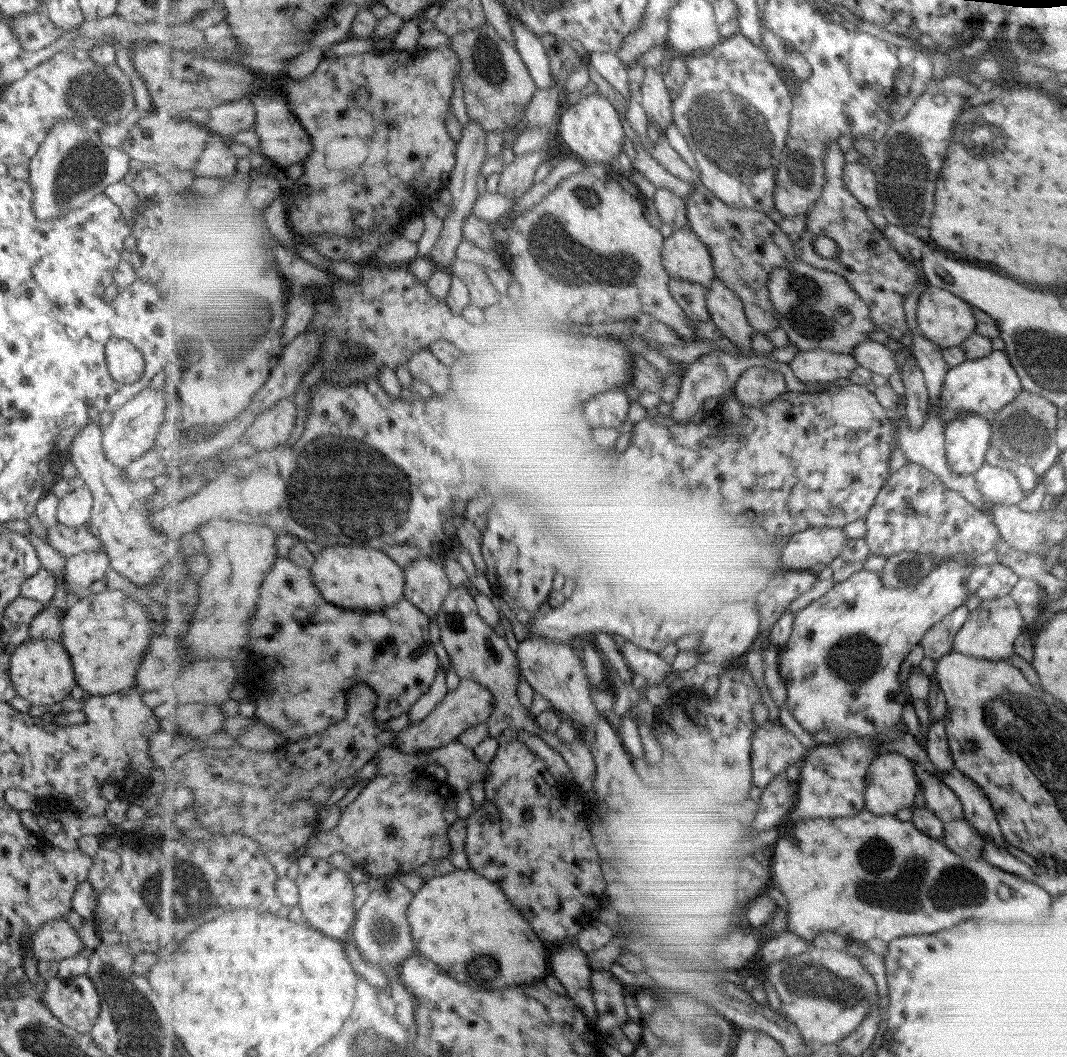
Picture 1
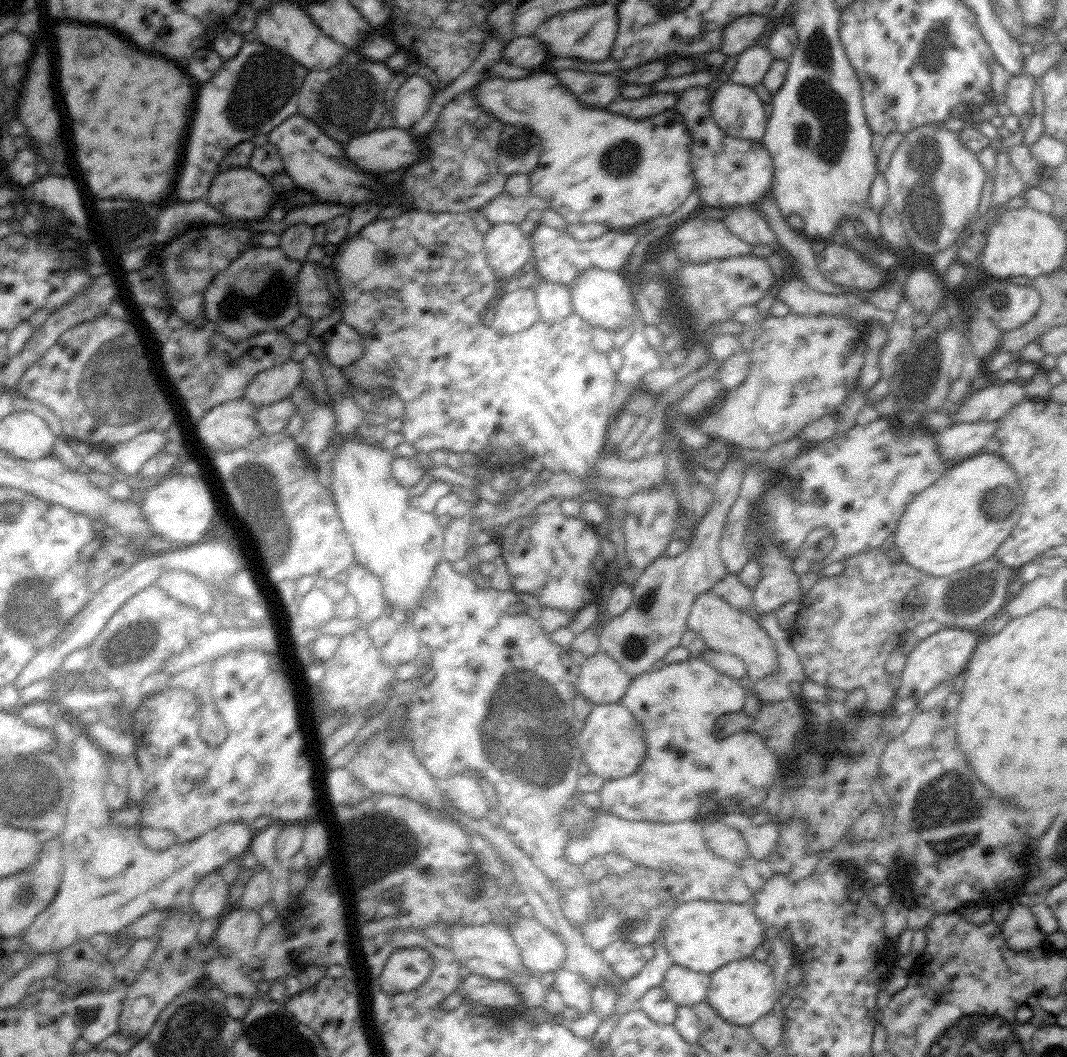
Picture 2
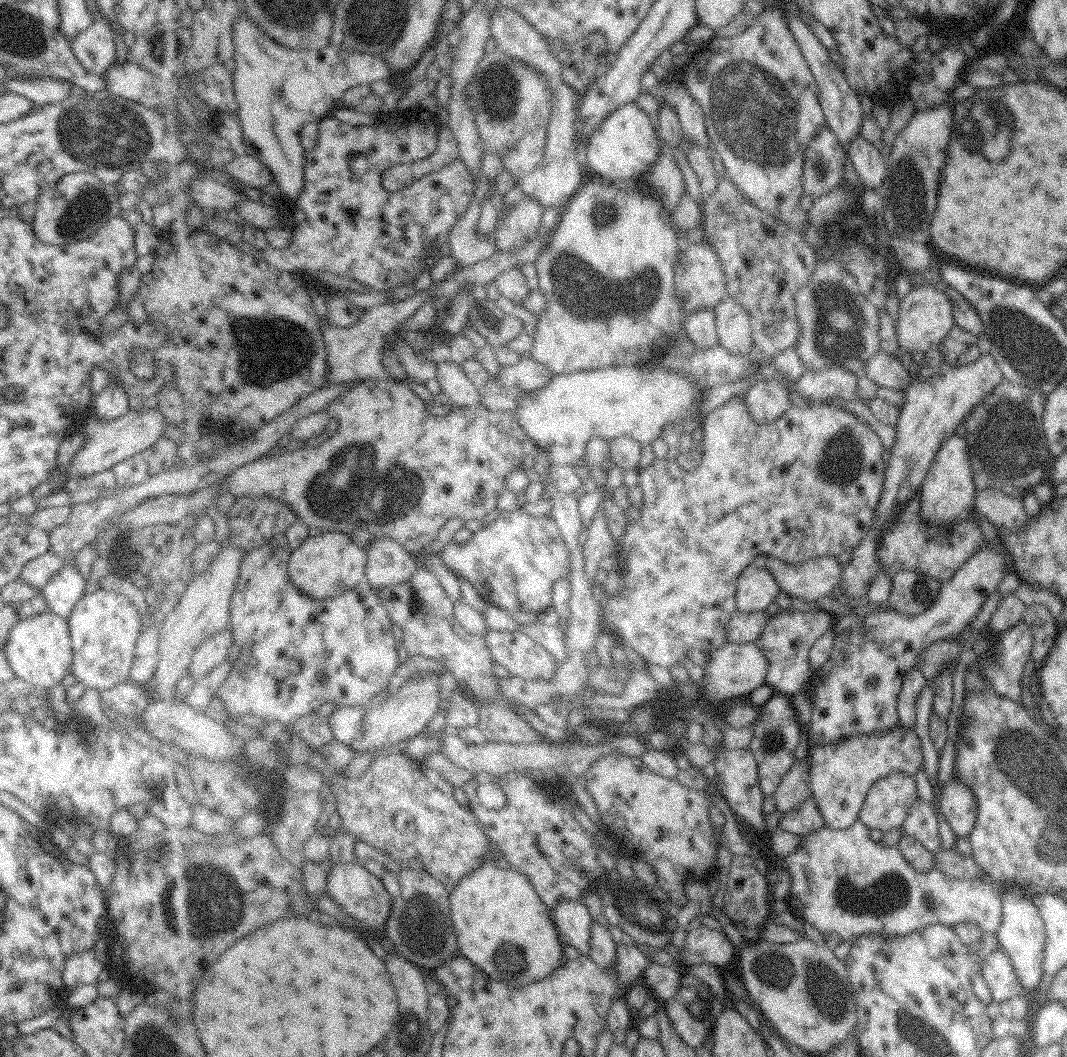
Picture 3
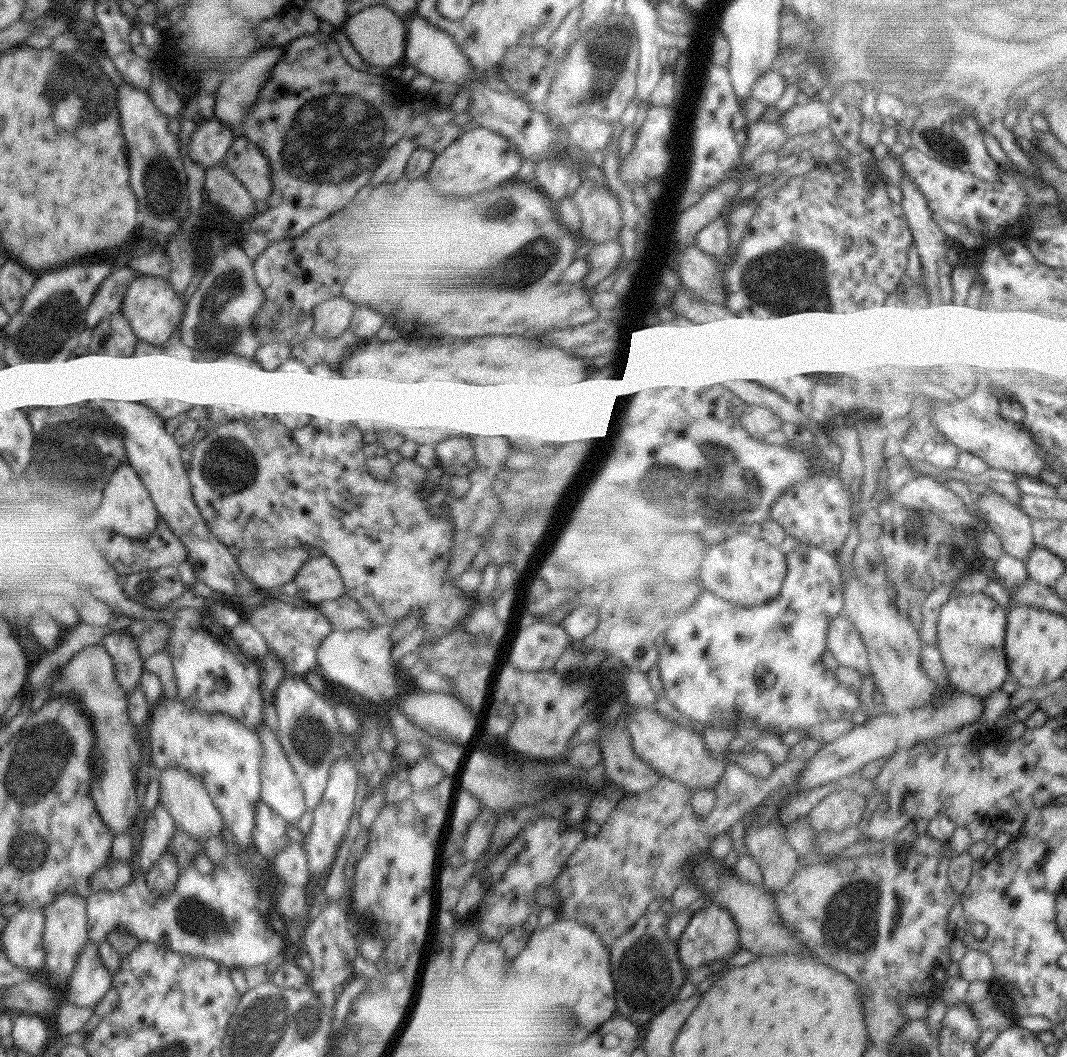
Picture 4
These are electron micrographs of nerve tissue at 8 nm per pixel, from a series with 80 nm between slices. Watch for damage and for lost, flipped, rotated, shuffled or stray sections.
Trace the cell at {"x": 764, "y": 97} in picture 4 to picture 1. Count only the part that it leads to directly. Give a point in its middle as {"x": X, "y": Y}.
{"x": 238, "y": 116}

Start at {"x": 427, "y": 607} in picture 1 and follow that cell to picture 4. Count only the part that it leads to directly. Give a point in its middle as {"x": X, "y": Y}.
{"x": 675, "y": 561}

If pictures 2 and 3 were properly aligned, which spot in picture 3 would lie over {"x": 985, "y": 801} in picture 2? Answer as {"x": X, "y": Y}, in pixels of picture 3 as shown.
{"x": 206, "y": 945}

